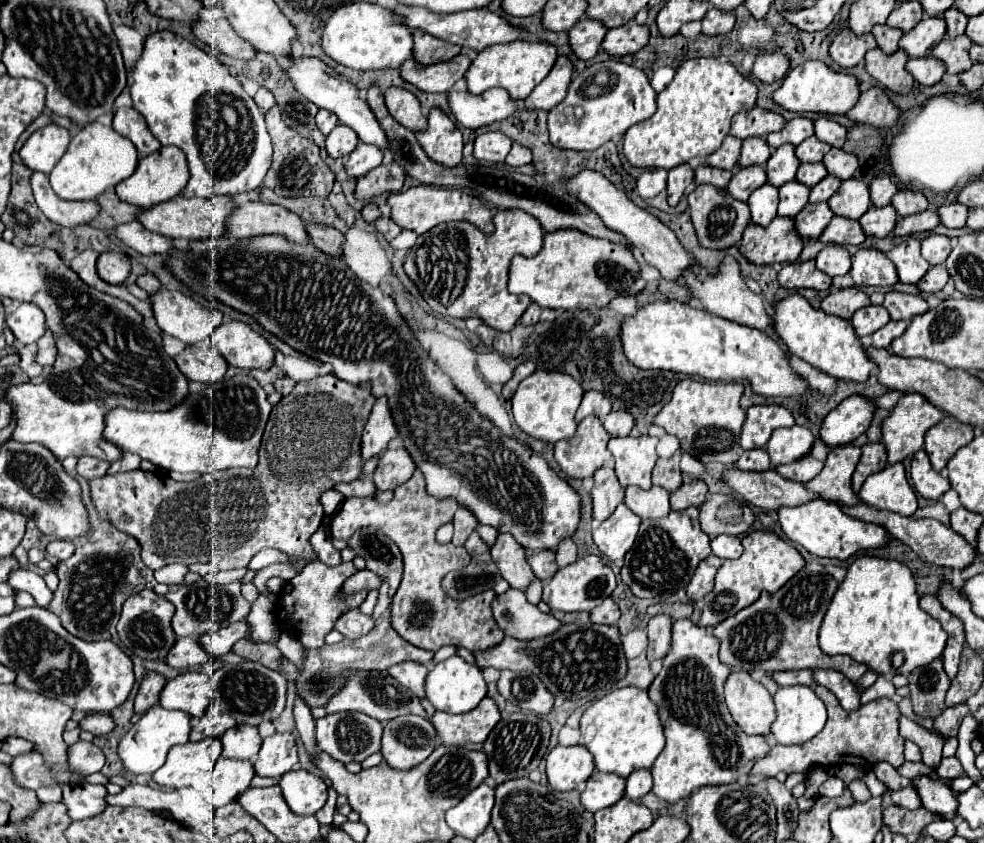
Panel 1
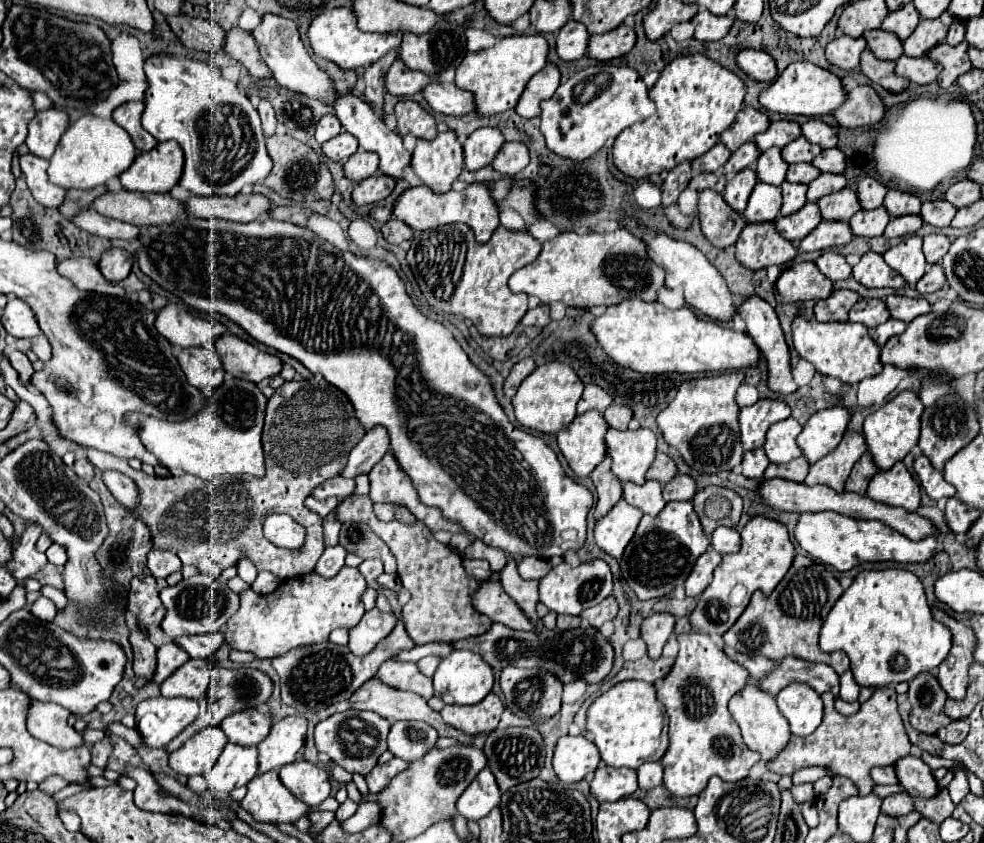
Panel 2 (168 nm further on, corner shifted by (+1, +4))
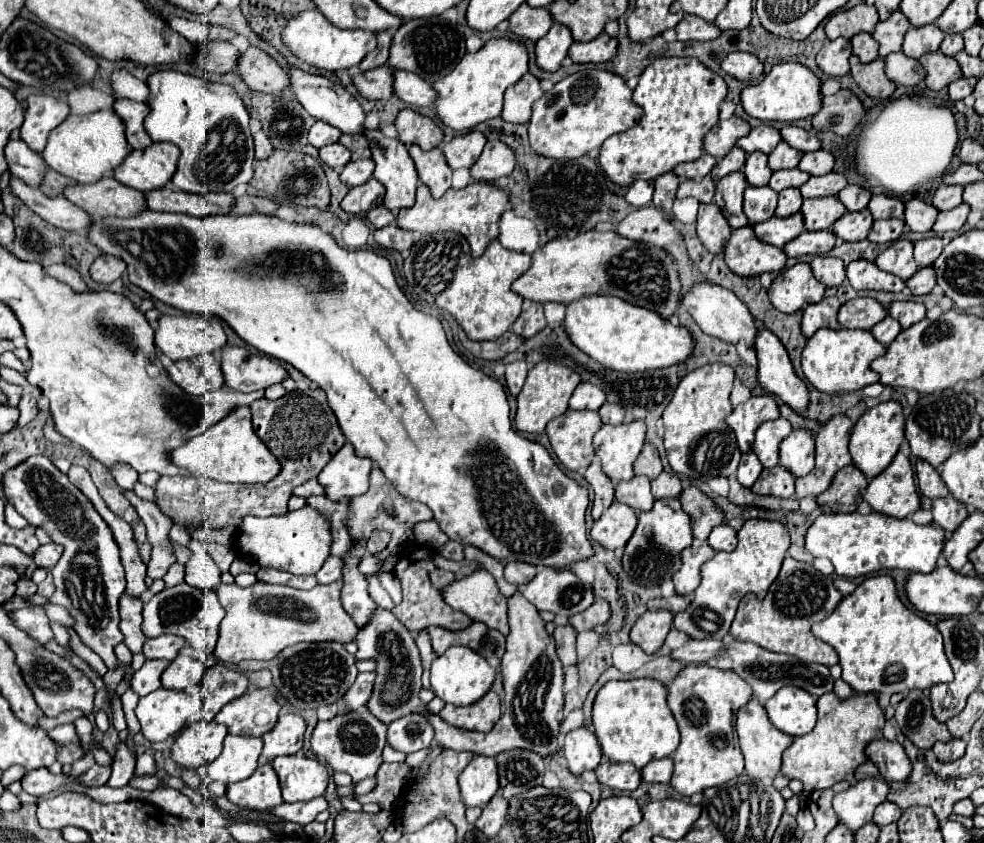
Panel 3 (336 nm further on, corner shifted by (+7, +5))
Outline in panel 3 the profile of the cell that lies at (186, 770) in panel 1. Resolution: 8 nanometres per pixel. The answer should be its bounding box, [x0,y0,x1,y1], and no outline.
[171,721,227,769]

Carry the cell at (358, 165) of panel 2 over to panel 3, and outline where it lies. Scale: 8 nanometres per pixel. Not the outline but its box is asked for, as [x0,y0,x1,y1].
[341,159,373,187]

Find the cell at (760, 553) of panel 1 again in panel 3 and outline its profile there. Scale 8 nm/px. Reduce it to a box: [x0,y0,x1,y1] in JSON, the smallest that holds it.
[673,519,789,639]

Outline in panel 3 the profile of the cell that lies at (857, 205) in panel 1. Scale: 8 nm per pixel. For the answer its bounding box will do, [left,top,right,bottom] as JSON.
[801,197,845,231]

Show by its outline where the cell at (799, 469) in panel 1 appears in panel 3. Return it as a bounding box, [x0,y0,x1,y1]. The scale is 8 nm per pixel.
[751,467,795,497]

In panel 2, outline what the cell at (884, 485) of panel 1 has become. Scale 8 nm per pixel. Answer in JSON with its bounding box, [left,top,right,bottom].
[867,462,921,512]

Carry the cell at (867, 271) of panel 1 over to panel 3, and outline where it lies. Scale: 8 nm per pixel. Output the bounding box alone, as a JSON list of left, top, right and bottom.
[847,259,905,293]

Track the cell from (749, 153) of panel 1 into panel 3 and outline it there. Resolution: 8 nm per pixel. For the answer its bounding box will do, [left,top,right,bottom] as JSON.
[711,147,747,181]

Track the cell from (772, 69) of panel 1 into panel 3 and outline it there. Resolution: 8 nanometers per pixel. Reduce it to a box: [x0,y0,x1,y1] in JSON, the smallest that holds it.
[721,51,763,81]

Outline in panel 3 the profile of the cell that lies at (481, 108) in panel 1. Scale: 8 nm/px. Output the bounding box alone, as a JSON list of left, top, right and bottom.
[395,71,439,107]

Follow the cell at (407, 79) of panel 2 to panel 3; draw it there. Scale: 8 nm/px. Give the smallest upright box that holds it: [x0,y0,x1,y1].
[353,65,393,101]

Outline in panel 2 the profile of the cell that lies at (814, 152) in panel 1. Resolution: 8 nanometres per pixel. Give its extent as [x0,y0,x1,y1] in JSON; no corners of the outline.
[781,136,821,164]

